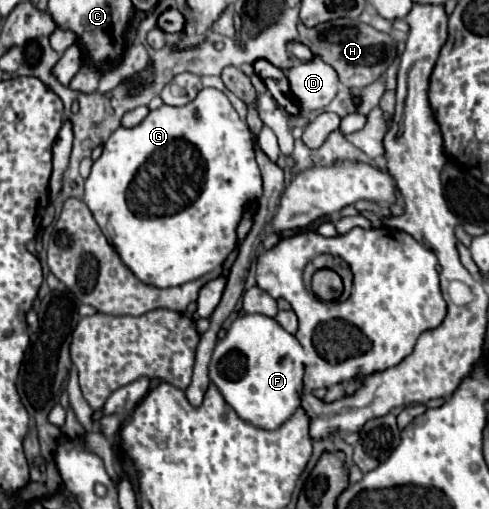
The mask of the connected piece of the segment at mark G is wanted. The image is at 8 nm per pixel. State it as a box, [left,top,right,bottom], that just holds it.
[84,89,262,289]

